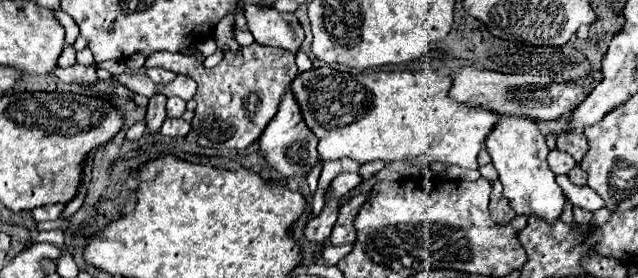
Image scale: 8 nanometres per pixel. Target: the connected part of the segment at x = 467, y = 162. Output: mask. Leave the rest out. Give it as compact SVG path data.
M323 66L299 74L291 90L301 106L307 128L319 138L321 160L345 156L357 162L417 158L428 164L426 178L431 178L429 165L433 162L475 170L485 136L499 118L485 108L471 108L451 100L451 82L451 76L437 76L435 70L351 74Z

